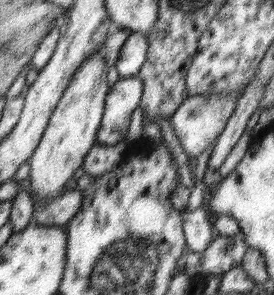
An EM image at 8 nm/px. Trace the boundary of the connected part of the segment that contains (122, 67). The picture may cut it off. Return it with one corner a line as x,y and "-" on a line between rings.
132,32
125,40
115,67
120,78
138,76
141,67
145,64
148,52
148,37
141,32

